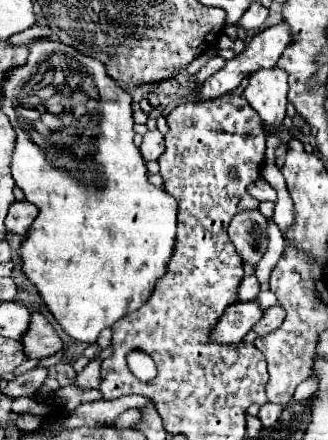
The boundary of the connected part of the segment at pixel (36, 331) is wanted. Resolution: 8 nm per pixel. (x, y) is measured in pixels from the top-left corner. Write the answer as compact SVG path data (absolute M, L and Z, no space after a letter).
M38 310L32 312L30 330L24 334L22 344L24 344L28 358L46 358L62 348L62 340L56 334L54 326Z

